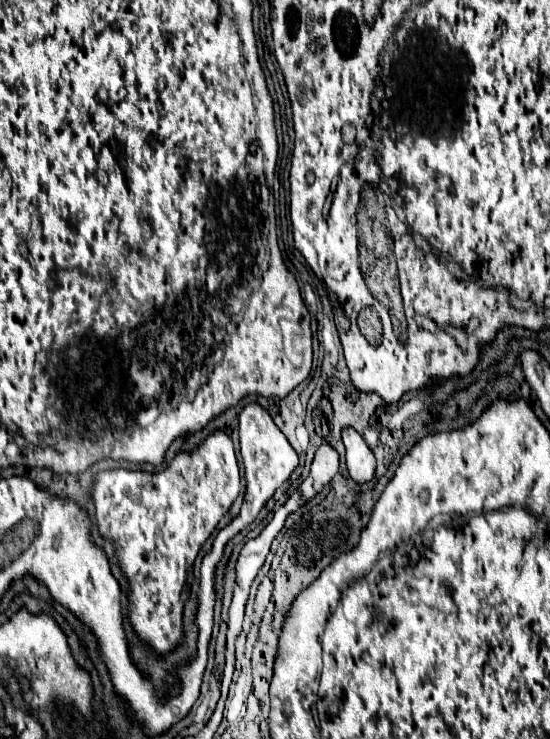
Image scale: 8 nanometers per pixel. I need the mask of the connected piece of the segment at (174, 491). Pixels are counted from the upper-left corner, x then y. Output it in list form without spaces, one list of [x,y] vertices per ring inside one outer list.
[[[214,430],[200,446],[196,446],[190,452],[178,452],[174,456],[174,460],[168,465],[168,468],[162,470],[162,472],[154,472],[154,474],[150,474],[150,472],[138,472],[138,470],[106,470],[106,472],[98,472],[96,486],[94,486],[96,520],[98,520],[98,526],[100,526],[102,536],[110,538],[116,544],[116,552],[118,552],[120,566],[126,572],[128,582],[130,582],[130,602],[132,602],[132,606],[130,606],[128,618],[130,618],[134,630],[138,632],[138,636],[142,640],[146,640],[160,654],[172,650],[182,640],[182,608],[184,608],[184,600],[188,598],[188,588],[186,586],[188,586],[188,580],[192,576],[194,558],[196,558],[200,546],[206,542],[206,538],[214,532],[214,528],[220,522],[220,518],[230,510],[232,502],[238,498],[238,490],[240,490],[240,474],[238,474],[238,464],[236,464],[236,456],[234,456],[234,444],[232,444],[230,436],[224,430]]]

